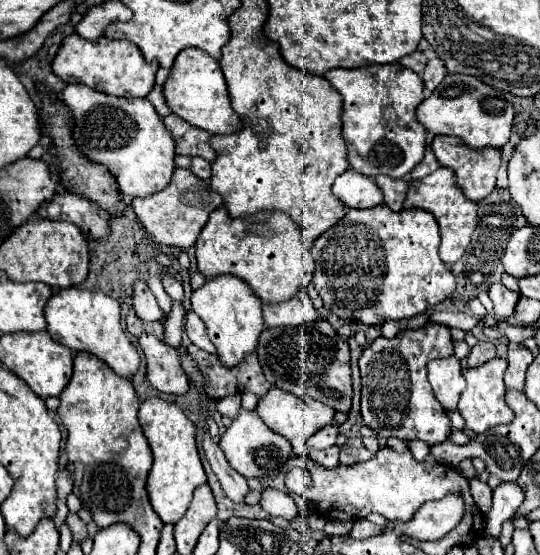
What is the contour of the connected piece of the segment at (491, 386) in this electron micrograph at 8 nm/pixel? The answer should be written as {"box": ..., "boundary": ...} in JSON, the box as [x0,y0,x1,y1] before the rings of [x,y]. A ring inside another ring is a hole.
{"box":[458,358,514,434],"boundary":[[[494,358],[486,364],[482,364],[482,366],[464,370],[464,378],[466,378],[468,386],[460,394],[458,410],[460,410],[468,430],[474,430],[474,432],[480,434],[480,432],[486,432],[492,426],[508,424],[514,418],[514,412],[504,402],[504,392],[506,392],[506,386],[504,386],[504,380],[502,380],[504,370],[506,370],[506,360],[502,360],[502,358]]]}

